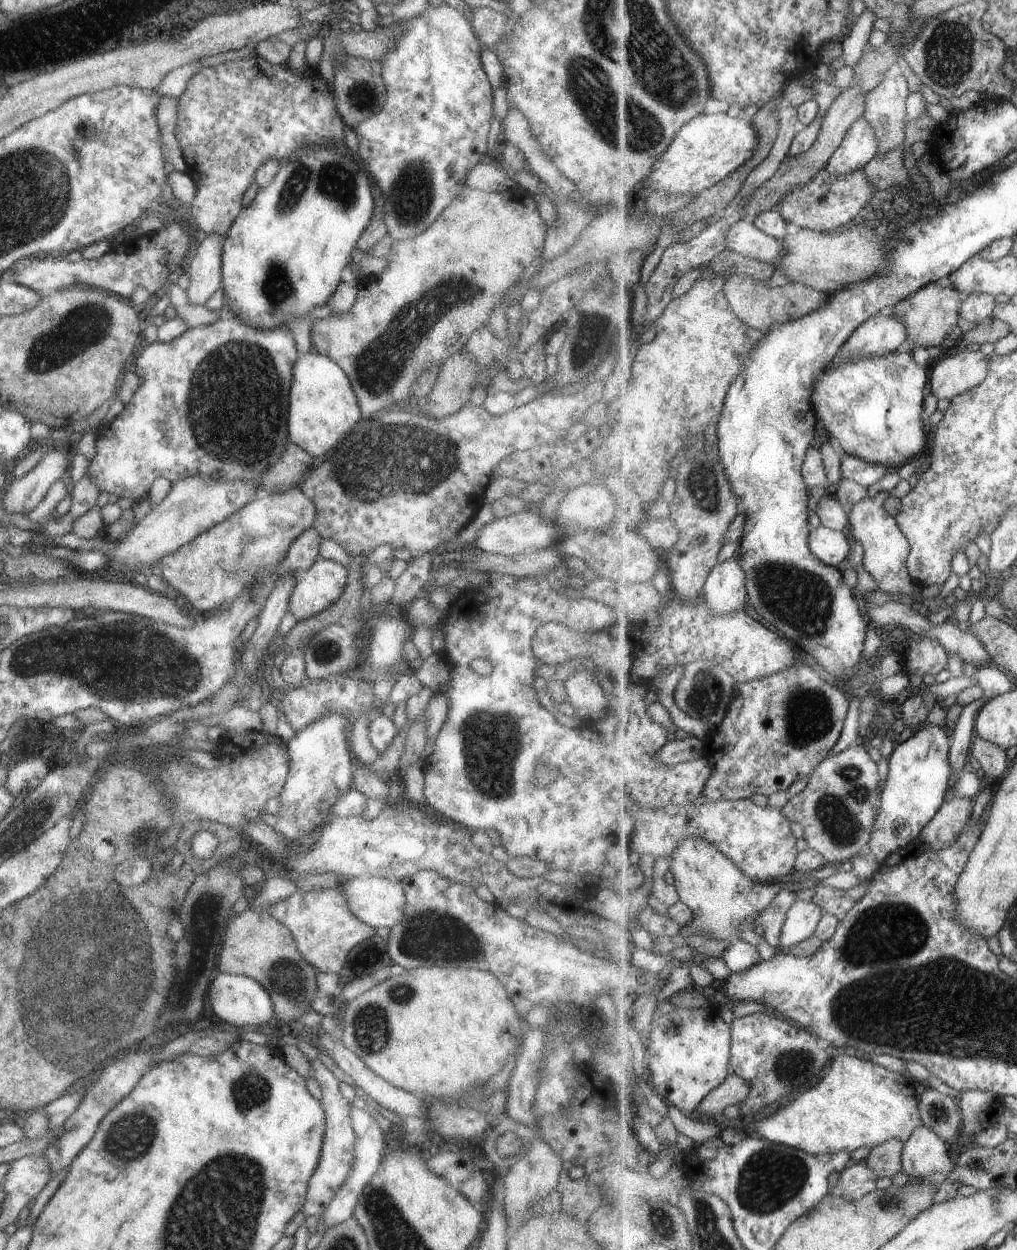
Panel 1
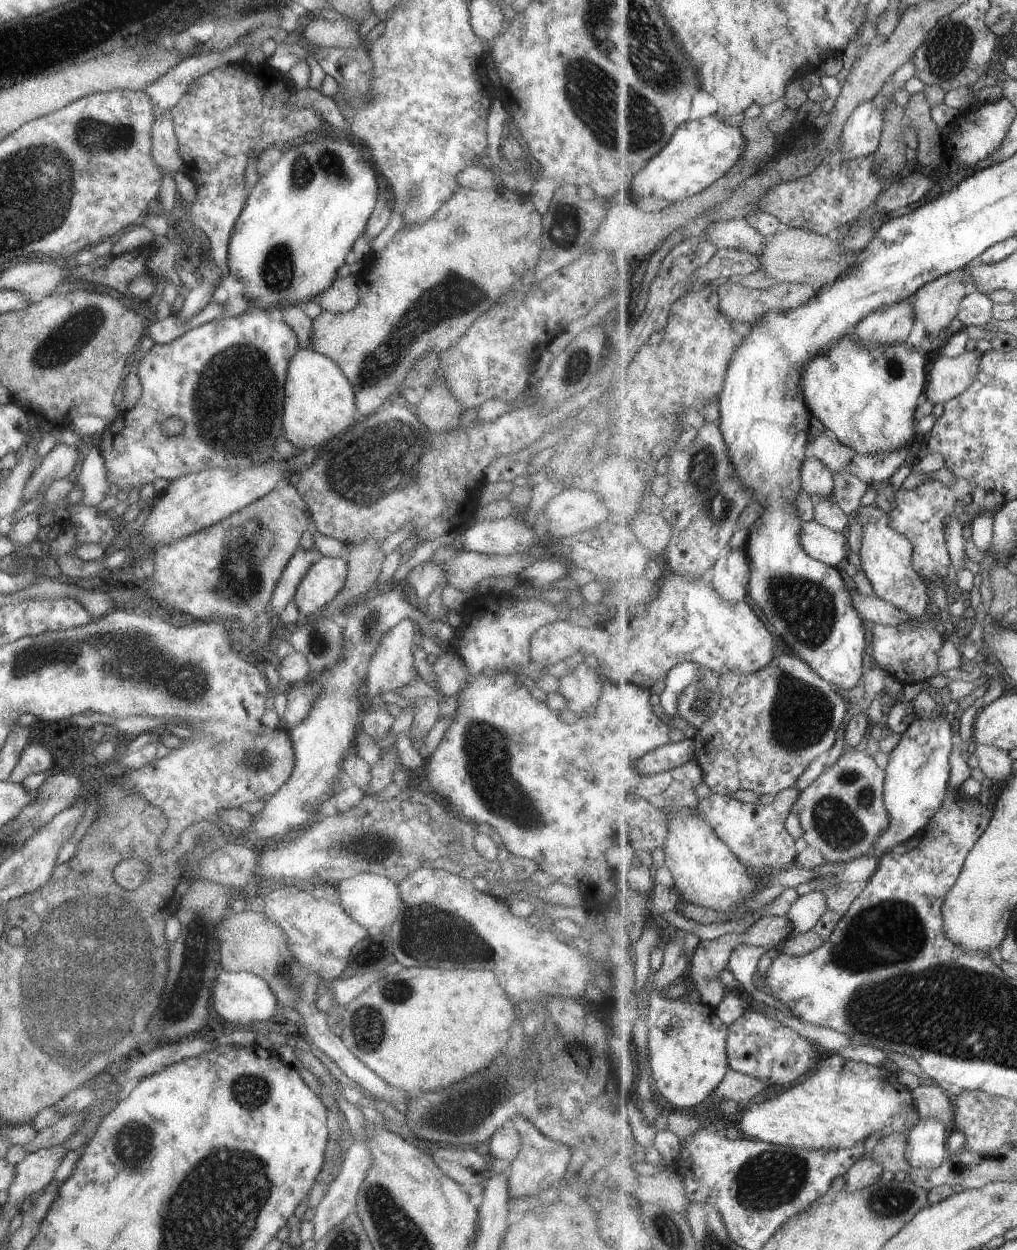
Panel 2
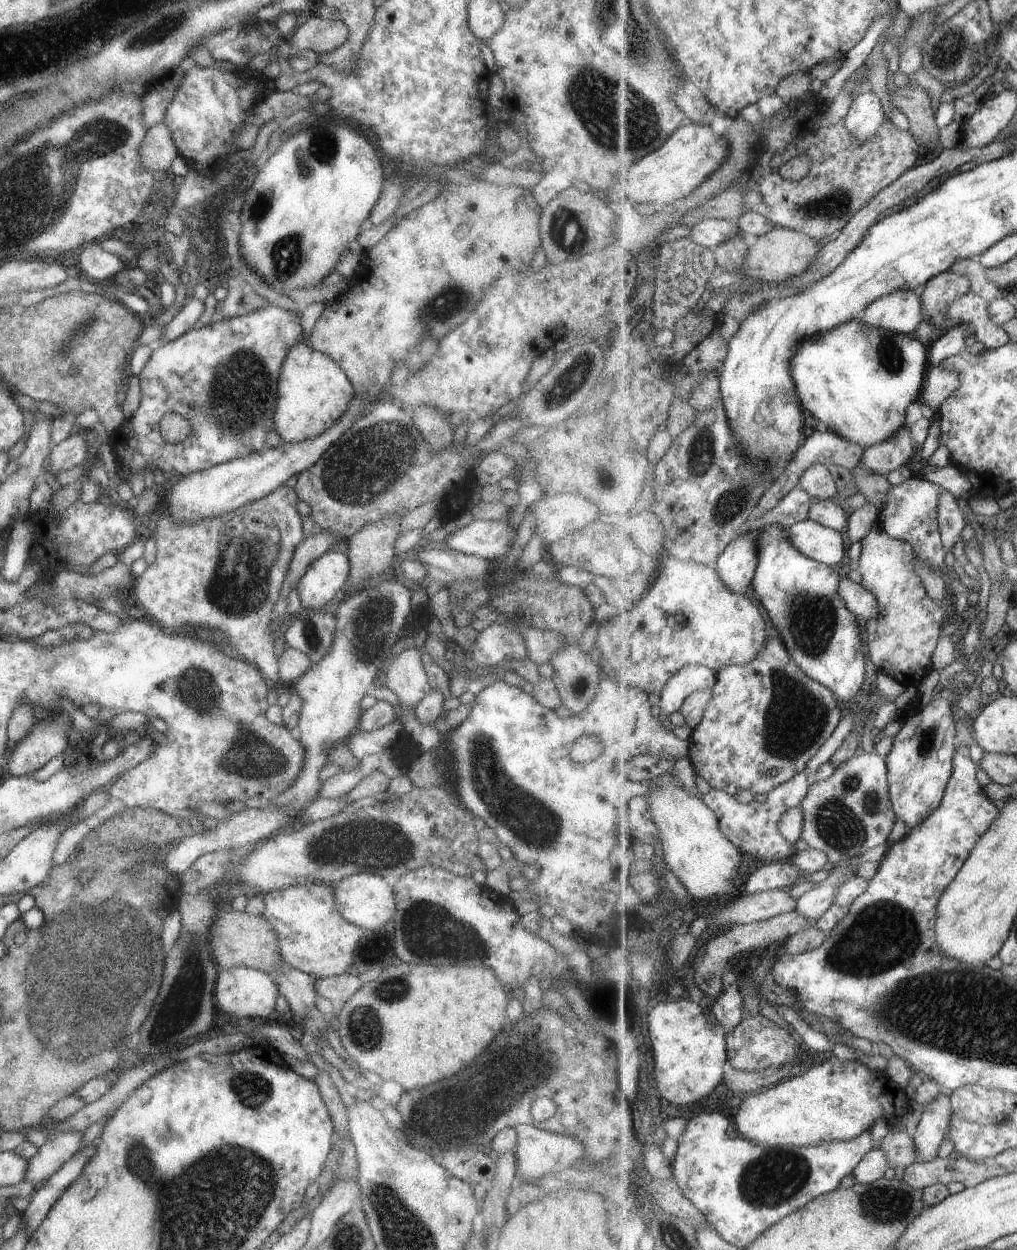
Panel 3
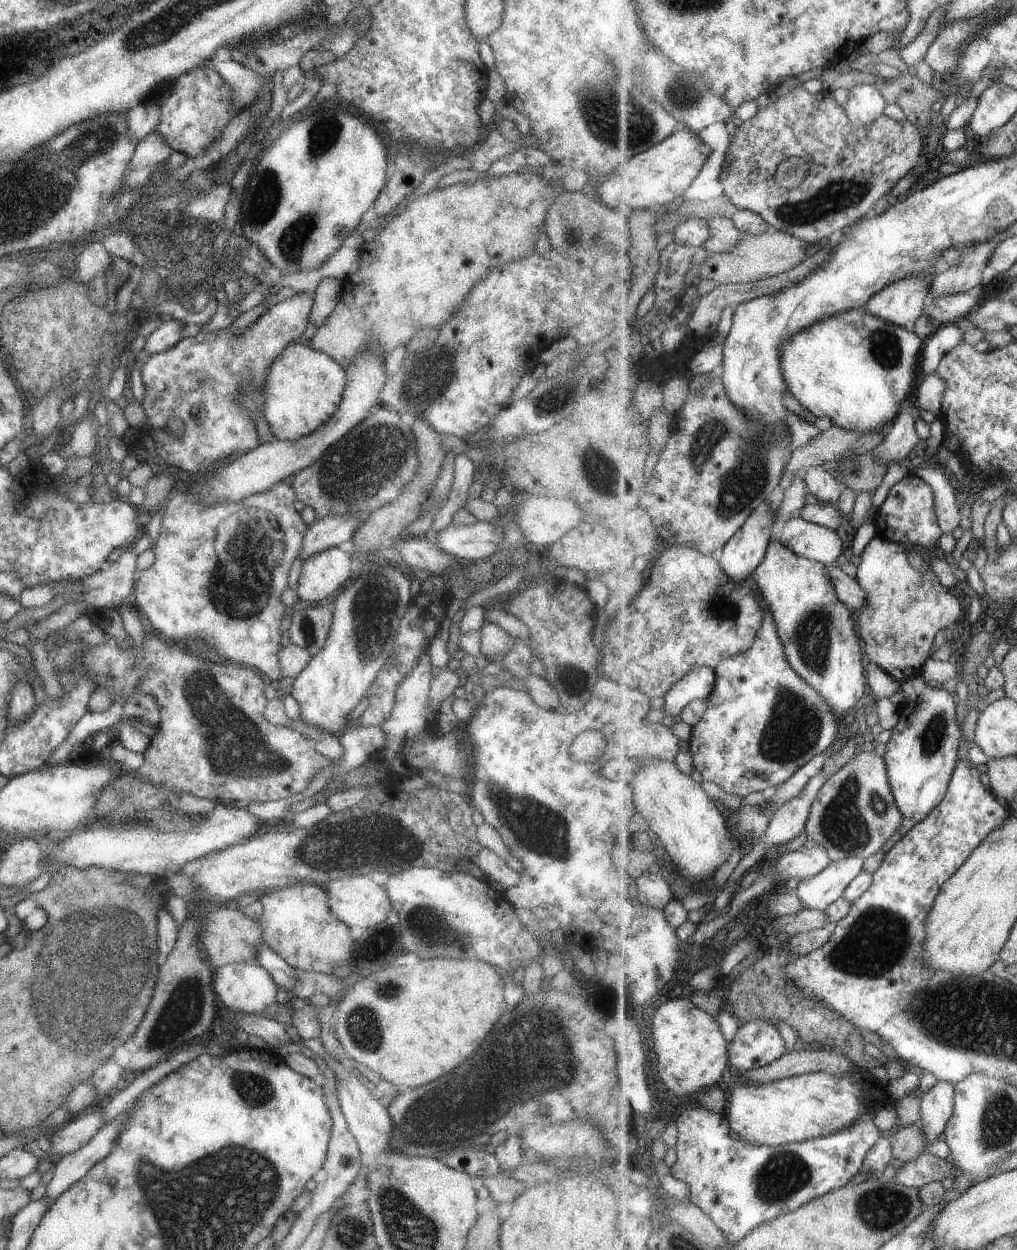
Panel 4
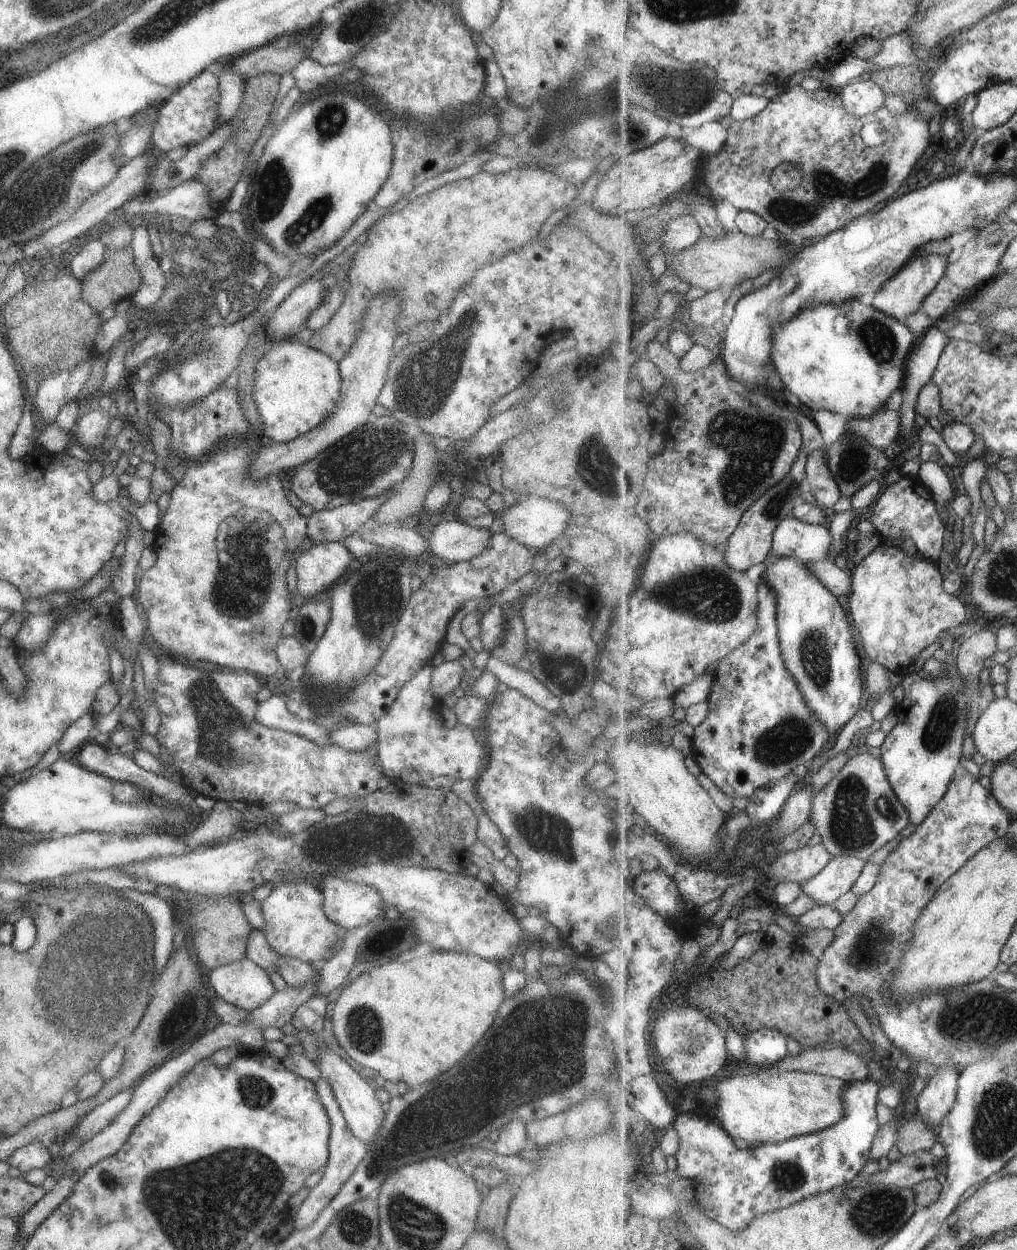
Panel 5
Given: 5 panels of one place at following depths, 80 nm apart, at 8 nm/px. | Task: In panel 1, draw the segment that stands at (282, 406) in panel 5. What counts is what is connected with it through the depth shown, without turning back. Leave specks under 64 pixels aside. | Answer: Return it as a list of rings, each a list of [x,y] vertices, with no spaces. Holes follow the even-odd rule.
[[[298,354],[290,371],[285,434],[287,441],[299,446],[317,461],[324,458],[347,432],[362,420],[347,376],[321,354]]]

